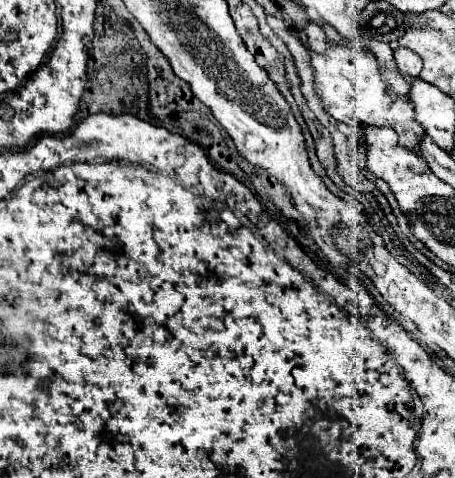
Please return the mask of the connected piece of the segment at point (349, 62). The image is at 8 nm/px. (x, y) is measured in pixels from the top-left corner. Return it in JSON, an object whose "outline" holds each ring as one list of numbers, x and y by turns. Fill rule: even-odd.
{"outline":[[329,44,325,54,311,52,311,64,315,68,317,90,323,98,323,108,337,120,345,124,367,124,367,126,389,126,397,132,401,146,413,150,421,160,423,154,417,150,421,142,421,134,425,134,423,126,415,120,415,110,409,98,397,98,397,94,389,94,385,80,379,74,377,60,365,52,349,50,345,46]]}

